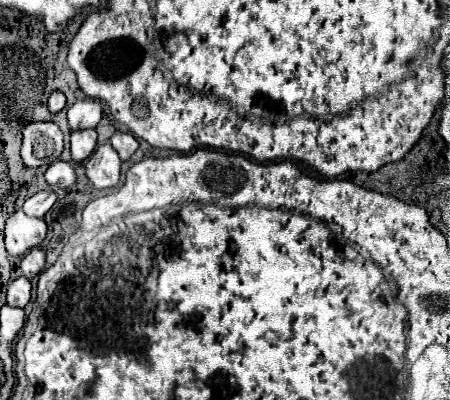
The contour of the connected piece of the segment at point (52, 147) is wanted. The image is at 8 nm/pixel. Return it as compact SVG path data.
M34 121L24 129L22 139L22 161L28 167L50 165L60 157L64 149L62 131L52 121Z

